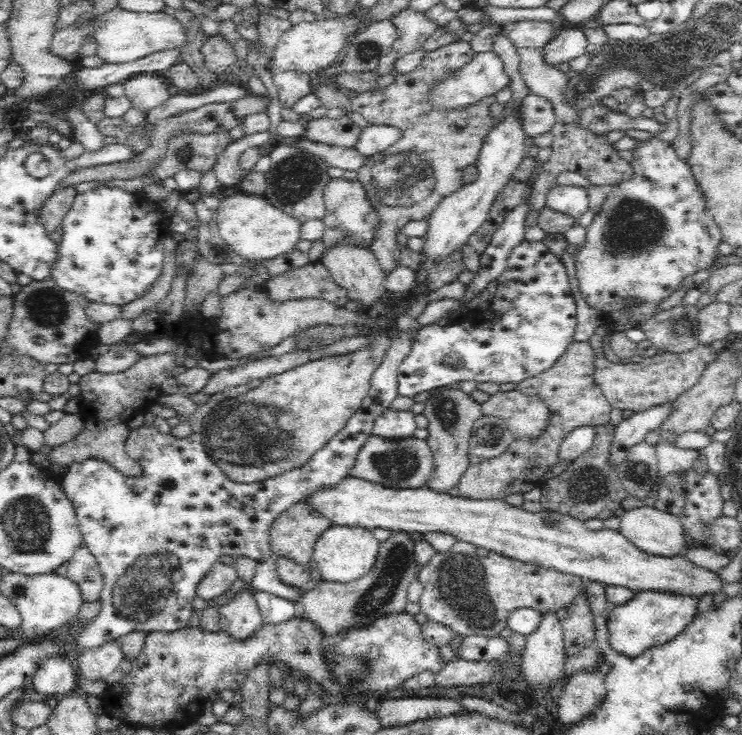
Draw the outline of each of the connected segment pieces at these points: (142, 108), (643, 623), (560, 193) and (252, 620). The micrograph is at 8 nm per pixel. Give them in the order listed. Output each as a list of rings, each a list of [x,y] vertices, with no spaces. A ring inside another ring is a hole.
[[[137,75],[124,82],[124,96],[130,101],[132,110],[136,110],[147,117],[151,110],[162,106],[171,98],[172,95],[167,88],[167,84],[152,75]]]
[[[656,590],[634,593],[629,601],[610,609],[607,624],[609,638],[607,647],[617,655],[634,658],[648,648],[670,642],[699,614],[698,602],[700,599],[701,596],[657,592]]]
[[[555,185],[546,195],[546,207],[554,212],[570,215],[579,219],[589,206],[589,198],[580,186]]]
[[[242,590],[217,608],[222,632],[237,640],[246,640],[263,624],[257,602],[250,592]]]

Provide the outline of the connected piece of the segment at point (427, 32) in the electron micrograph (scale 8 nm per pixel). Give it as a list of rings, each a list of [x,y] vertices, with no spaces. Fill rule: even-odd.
[[[409,6],[388,19],[396,28],[397,38],[391,52],[384,56],[379,70],[376,71],[378,76],[388,74],[398,58],[409,52],[421,50],[422,45],[439,29],[439,24],[430,21],[426,11],[416,11]]]

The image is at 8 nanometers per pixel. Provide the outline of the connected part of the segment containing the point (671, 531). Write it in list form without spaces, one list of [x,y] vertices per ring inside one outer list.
[[[644,507],[624,510],[619,520],[620,534],[642,553],[673,558],[686,551],[686,533],[676,515]]]

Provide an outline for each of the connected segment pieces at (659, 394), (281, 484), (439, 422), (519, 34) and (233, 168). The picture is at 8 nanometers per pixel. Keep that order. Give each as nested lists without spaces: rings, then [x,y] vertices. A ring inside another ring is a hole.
[[[603,322],[595,328],[588,343],[594,347],[594,355],[596,355],[596,360],[594,360],[596,384],[601,388],[611,407],[620,410],[633,410],[639,413],[657,407],[663,402],[672,403],[698,382],[706,366],[718,356],[718,354],[713,354],[707,345],[701,344],[698,348],[690,352],[682,352],[682,354],[662,352],[660,355],[644,357],[644,360],[638,364],[612,363],[604,359],[603,349],[600,347],[604,336],[609,334],[609,324]]]
[[[397,332],[392,336],[392,346],[388,349],[384,362],[374,372],[370,392],[358,412],[322,450],[318,450],[310,458],[310,462],[306,462],[302,468],[278,474],[274,478],[250,484],[231,481],[206,454],[201,433],[175,439],[170,434],[159,433],[154,427],[143,426],[130,430],[130,438],[125,444],[126,454],[142,469],[137,477],[120,473],[106,459],[90,457],[73,462],[68,472],[60,478],[60,483],[74,503],[83,542],[99,563],[104,582],[99,599],[101,611],[75,638],[79,654],[90,648],[98,648],[104,642],[116,641],[118,637],[132,631],[172,633],[186,628],[195,612],[191,602],[196,596],[198,582],[202,581],[212,565],[219,562],[221,556],[228,555],[235,560],[248,558],[256,564],[274,559],[268,541],[274,518],[290,509],[290,506],[304,501],[309,492],[313,493],[313,490],[324,485],[336,484],[349,476],[357,450],[372,436],[374,419],[395,406],[394,400],[399,396],[398,368],[410,352],[412,341],[406,333]]]
[[[458,386],[432,390],[433,395],[424,401],[424,414],[428,418],[428,444],[431,448],[433,466],[430,480],[425,486],[438,494],[456,488],[460,478],[471,465],[469,461],[469,442],[474,423],[482,417],[481,405],[474,402],[469,394],[462,393]]]
[[[521,20],[507,22],[503,26],[504,35],[517,48],[542,50],[556,36],[559,25],[550,21]]]
[[[256,132],[231,140],[216,157],[212,173],[219,185],[236,186],[242,180],[241,154],[250,147],[260,147],[270,138],[268,132]]]

